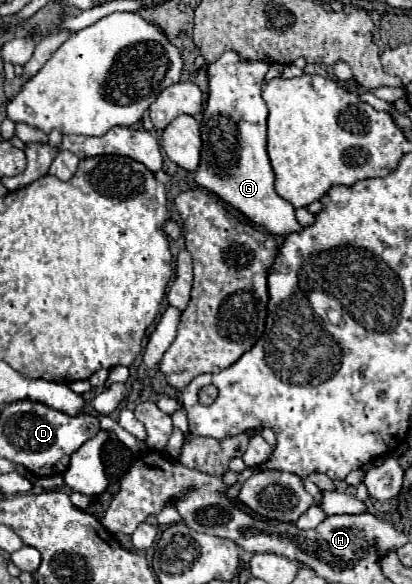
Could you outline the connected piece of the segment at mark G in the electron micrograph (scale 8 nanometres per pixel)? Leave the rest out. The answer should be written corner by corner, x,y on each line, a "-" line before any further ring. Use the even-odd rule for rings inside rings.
236,51
222,53
214,63
208,63
208,99
202,113
202,163
196,171
196,183
216,193
222,201
242,211
254,223
266,227
272,235
290,235
302,231
302,225
294,217
294,207
274,191
274,171
266,153
266,117
268,109
260,97
264,75
268,71
266,61
242,61

